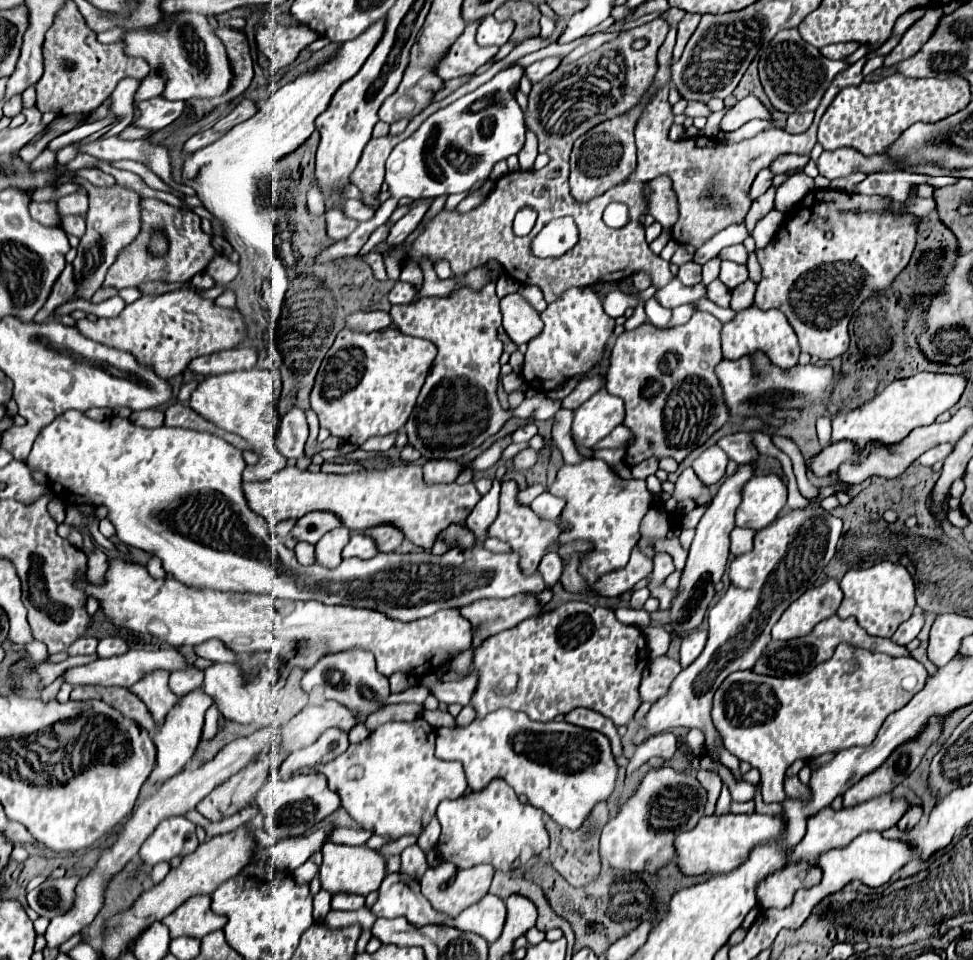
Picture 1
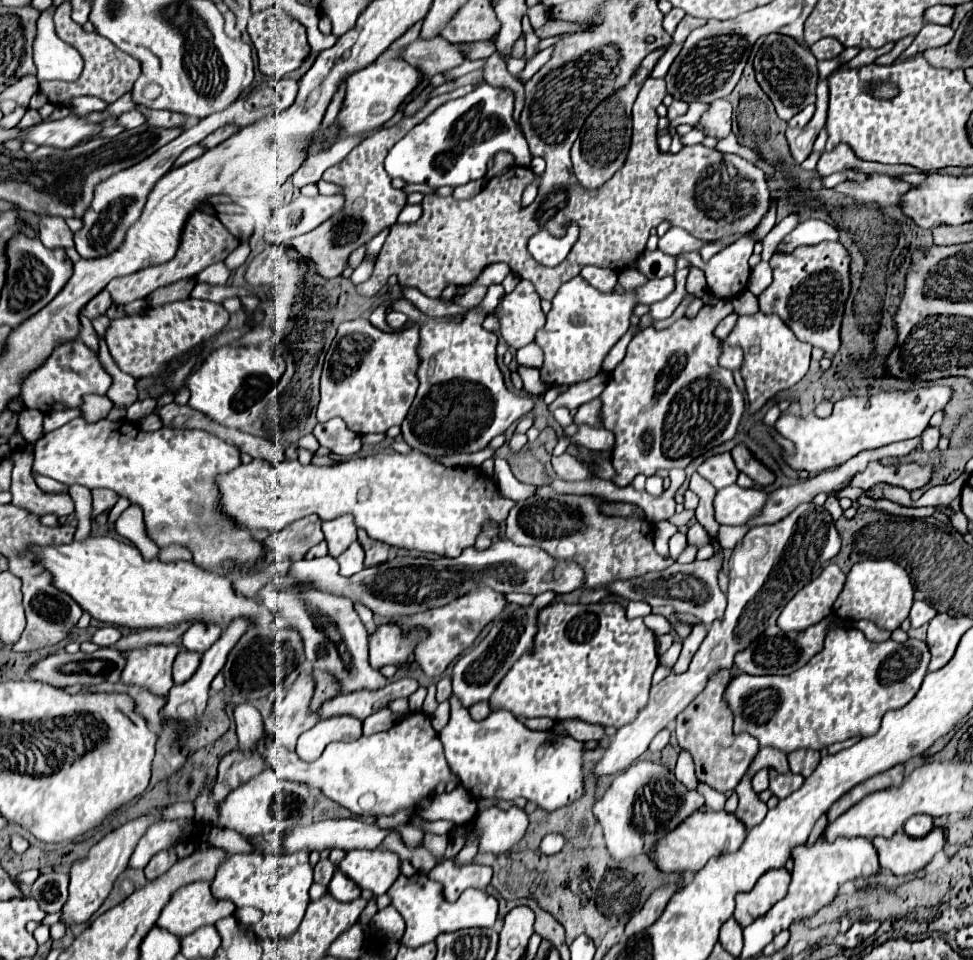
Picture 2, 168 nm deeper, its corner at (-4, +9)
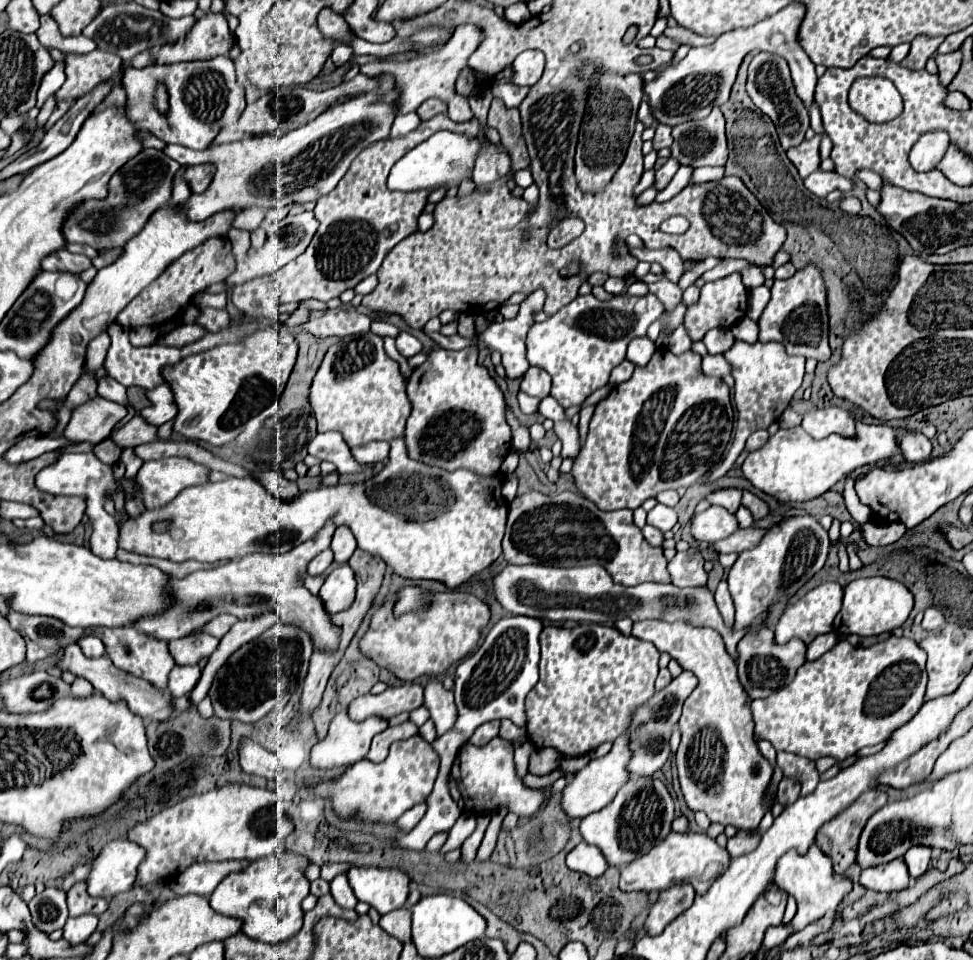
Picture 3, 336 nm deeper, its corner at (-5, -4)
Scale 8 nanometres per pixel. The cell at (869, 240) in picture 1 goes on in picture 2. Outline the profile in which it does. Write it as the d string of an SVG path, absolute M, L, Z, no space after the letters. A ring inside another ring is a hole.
M822 242L816 246L798 246L794 252L774 252L770 258L774 282L758 296L764 314L778 314L792 332L828 354L836 354L844 304L850 294L850 252L842 242Z

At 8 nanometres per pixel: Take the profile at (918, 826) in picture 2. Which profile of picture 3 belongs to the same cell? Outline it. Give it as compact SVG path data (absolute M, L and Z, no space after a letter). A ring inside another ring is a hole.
M915 845L911 847L907 853L905 853L905 863L907 863L907 869L909 869L909 875L913 879L921 877L927 869L929 869L929 859L931 859L931 849L929 847L923 847L923 845Z

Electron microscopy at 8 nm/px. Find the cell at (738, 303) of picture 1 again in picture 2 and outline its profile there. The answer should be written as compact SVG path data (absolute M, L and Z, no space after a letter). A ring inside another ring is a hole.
M744 290L744 292L740 292L738 296L734 296L732 300L732 306L734 306L734 312L736 314L754 314L754 312L758 312L758 298L750 292L750 290Z

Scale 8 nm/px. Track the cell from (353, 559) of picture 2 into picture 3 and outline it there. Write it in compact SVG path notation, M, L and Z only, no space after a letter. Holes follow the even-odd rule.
M339 565L325 579L319 597L323 597L323 607L329 615L345 611L355 597L355 575L349 565Z

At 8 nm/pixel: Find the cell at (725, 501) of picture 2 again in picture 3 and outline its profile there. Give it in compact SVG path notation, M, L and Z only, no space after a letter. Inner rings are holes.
M709 507L703 513L695 513L691 521L693 539L705 541L705 543L715 543L719 539L725 539L727 535L735 533L737 529L739 527L737 527L735 515L731 515L723 507Z

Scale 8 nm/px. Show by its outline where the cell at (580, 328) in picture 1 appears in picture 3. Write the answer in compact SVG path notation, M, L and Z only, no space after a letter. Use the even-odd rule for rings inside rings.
M591 293L573 299L543 323L535 323L525 339L527 361L553 377L551 397L561 407L581 405L595 389L607 385L611 371L625 359L631 339L645 337L647 327L663 313L663 303L655 295L631 297L621 293L609 301L599 301Z

